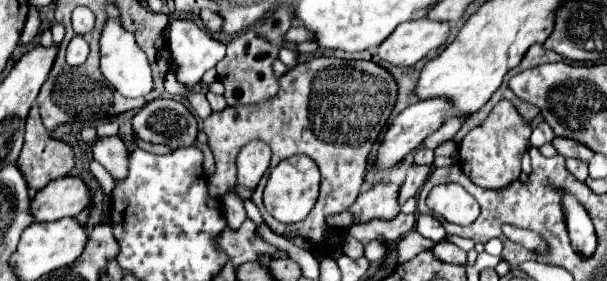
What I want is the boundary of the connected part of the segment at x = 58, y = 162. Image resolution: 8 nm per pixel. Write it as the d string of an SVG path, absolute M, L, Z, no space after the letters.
M32 106L26 118L26 132L24 132L24 148L20 152L18 158L18 168L22 172L22 176L26 178L28 188L36 190L36 188L44 188L50 180L60 178L60 176L70 176L72 168L74 168L74 150L68 142L54 138L42 124L40 114L38 114L38 106Z

